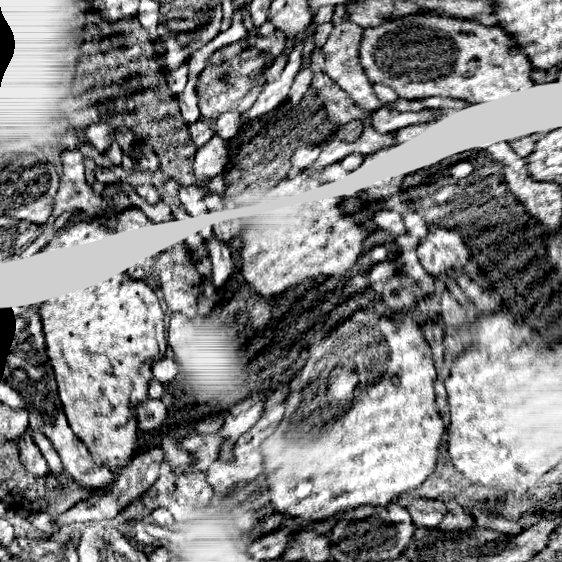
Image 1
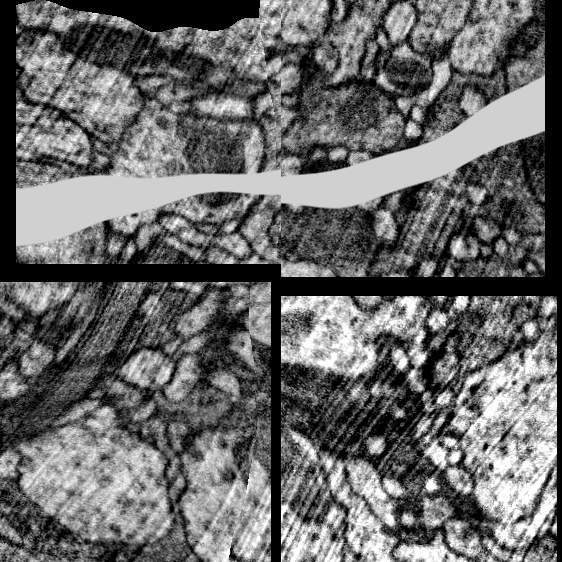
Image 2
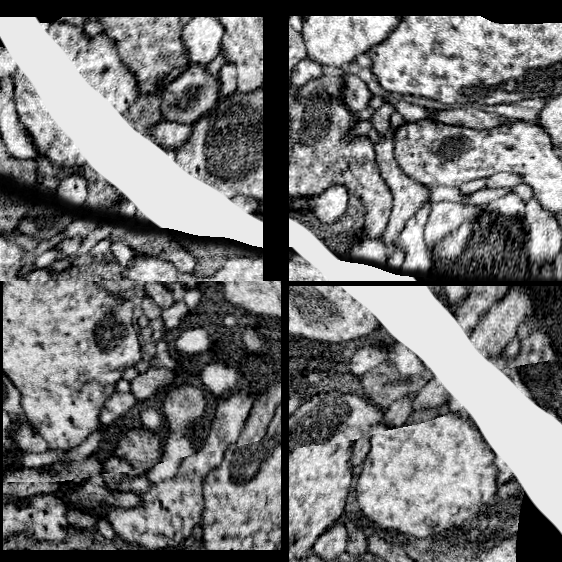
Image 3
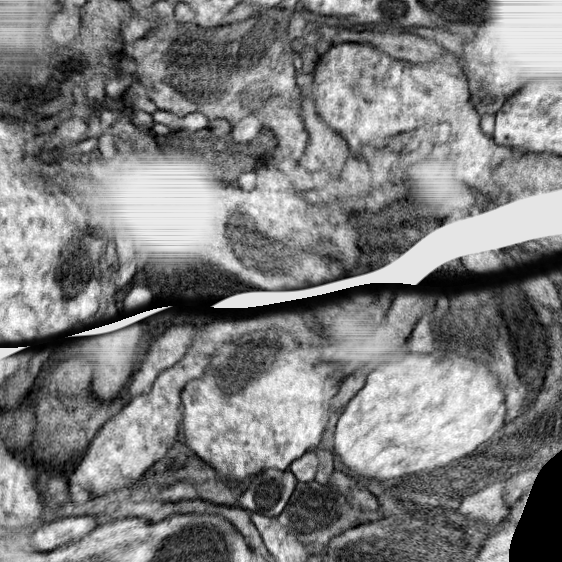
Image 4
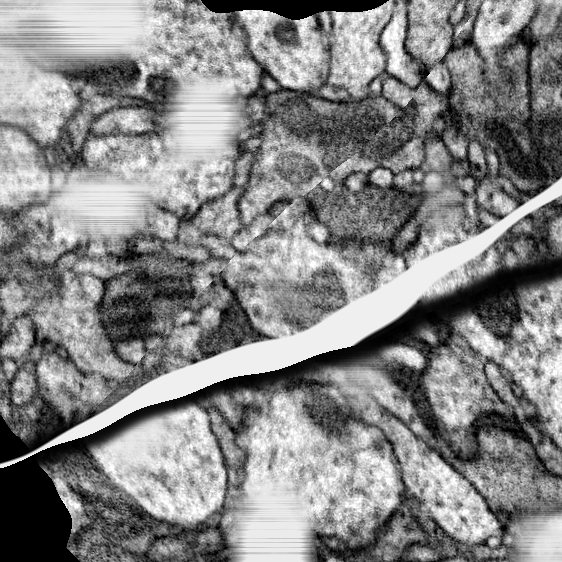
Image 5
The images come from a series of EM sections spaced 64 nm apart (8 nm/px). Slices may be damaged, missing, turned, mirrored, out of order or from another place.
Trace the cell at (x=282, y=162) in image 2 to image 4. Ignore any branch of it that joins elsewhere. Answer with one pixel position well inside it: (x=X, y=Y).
(x=247, y=130)

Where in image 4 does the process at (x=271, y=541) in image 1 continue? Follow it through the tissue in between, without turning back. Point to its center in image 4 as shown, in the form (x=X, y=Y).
(x=182, y=491)

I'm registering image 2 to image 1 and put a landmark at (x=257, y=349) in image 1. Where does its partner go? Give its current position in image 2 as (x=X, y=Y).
(x=363, y=423)

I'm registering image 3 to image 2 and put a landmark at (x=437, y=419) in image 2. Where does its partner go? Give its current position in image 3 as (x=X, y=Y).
(x=151, y=347)

